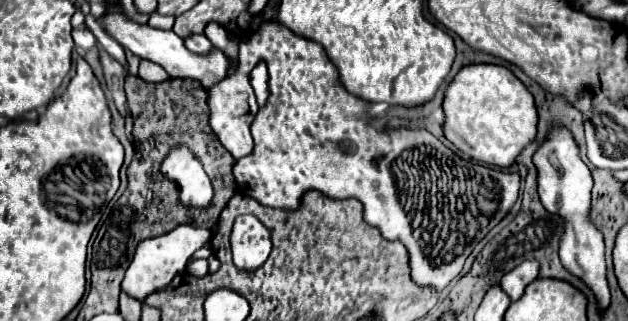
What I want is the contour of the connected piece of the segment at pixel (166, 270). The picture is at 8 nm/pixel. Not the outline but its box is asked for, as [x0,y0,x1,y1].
[121,224,209,302]

